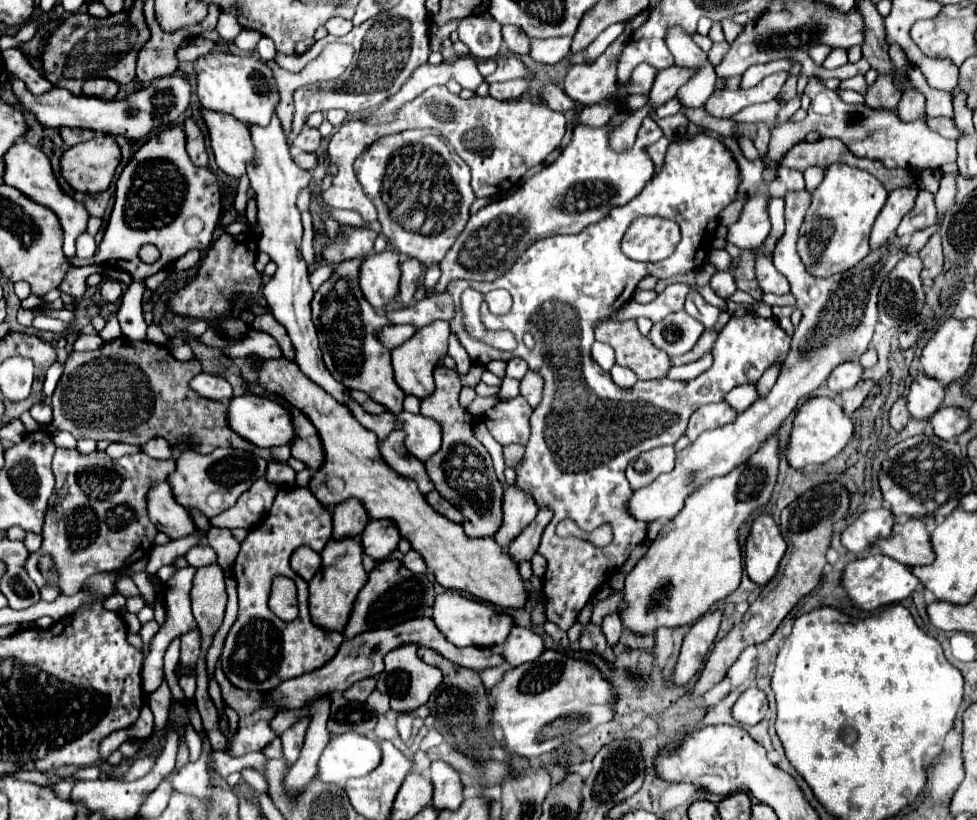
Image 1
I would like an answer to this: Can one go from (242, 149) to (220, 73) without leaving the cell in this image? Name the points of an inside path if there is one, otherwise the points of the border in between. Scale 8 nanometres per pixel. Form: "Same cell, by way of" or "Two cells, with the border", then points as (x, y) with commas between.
Two cells, with the border (202, 107), (212, 109), (213, 111), (227, 112), (229, 115), (236, 117), (238, 120), (241, 120), (241, 123), (246, 123), (248, 125)

